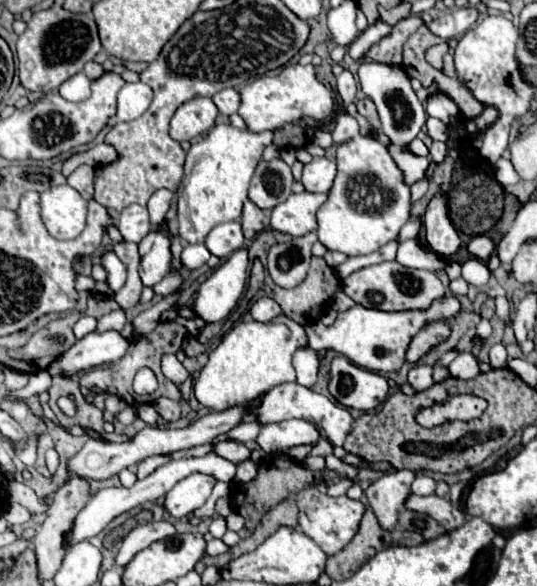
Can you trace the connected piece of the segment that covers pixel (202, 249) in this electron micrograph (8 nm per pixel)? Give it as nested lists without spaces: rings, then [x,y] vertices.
[[[184,243],[184,251],[182,251],[180,259],[186,269],[198,269],[202,263],[206,263],[210,259],[210,251],[206,245]]]

